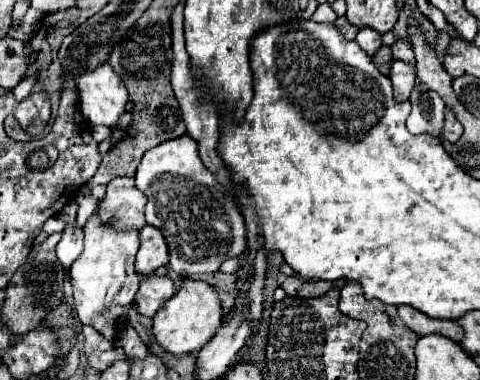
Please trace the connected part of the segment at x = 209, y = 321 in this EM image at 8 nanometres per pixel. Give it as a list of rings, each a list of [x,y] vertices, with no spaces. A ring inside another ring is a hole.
[[[186,278],[180,290],[156,312],[154,316],[154,338],[170,354],[190,354],[198,352],[212,336],[220,330],[224,322],[224,312],[216,290],[206,282],[196,282]]]

